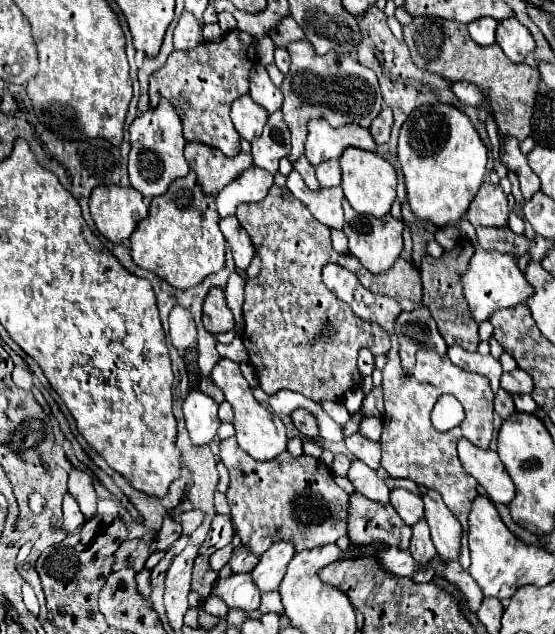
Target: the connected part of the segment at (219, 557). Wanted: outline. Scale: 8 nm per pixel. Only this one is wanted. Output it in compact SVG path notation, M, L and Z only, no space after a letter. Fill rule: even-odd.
M230 544L224 546L224 548L220 548L220 550L216 550L216 552L210 556L210 568L212 568L214 572L220 572L220 570L228 564L230 556L232 556L232 546L230 546Z

